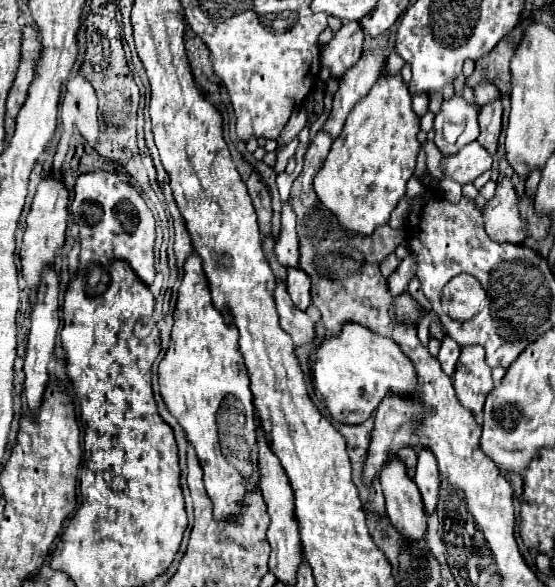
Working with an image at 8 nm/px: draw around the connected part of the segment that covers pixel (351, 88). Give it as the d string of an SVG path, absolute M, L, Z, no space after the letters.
M364 50L358 64L352 66L350 72L346 72L340 78L340 88L334 94L332 112L322 126L322 132L326 132L332 140L336 140L354 104L368 94L368 90L374 86L374 82L382 72L384 72L384 52Z

